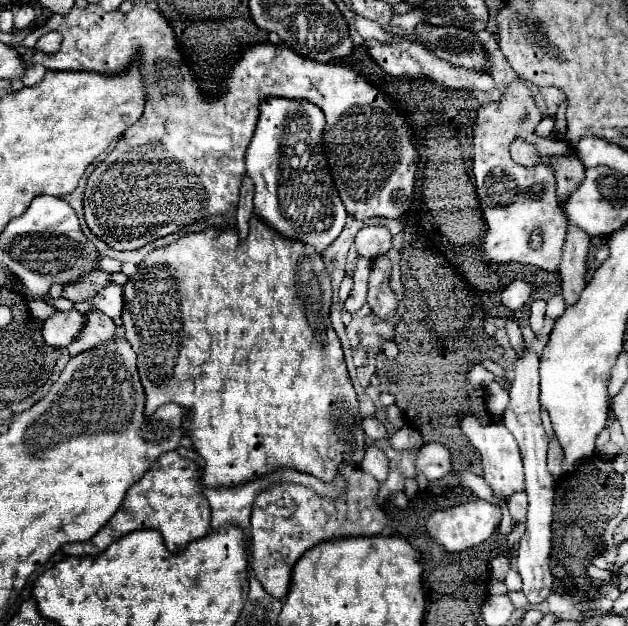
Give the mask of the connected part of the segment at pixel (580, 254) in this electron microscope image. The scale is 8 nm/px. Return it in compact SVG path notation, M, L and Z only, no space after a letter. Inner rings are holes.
M568 222L568 236L564 244L560 278L562 278L562 294L566 304L574 304L586 284L586 256L588 256L590 236Z

